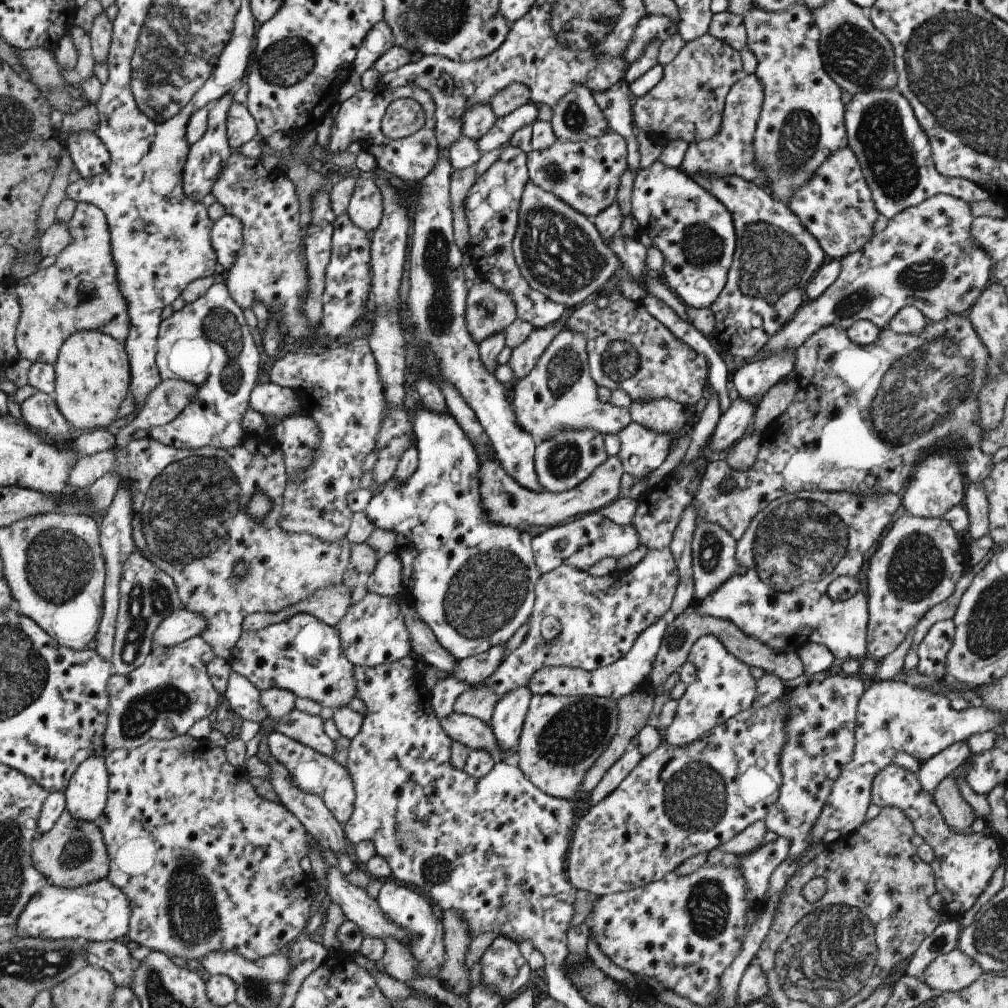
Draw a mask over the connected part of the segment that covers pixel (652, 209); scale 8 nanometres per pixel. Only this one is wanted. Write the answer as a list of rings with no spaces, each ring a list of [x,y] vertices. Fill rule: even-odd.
[[[655,160],[651,168],[634,176],[631,188],[630,214],[639,222],[636,236],[646,234],[651,244],[664,258],[662,279],[676,297],[691,308],[708,308],[725,286],[727,270],[736,247],[731,216],[727,209],[706,190],[691,180],[678,168],[667,168],[661,160]]]

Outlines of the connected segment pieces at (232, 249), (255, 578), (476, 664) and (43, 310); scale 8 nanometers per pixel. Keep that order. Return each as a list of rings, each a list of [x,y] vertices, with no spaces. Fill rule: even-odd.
[[[229,214],[213,221],[211,232],[209,232],[211,246],[215,252],[216,262],[229,270],[237,250],[243,246],[243,224]]]
[[[253,429],[251,434],[246,434],[241,440],[241,444],[237,444],[235,448],[216,449],[216,448],[196,448],[196,449],[176,449],[172,446],[165,446],[151,437],[147,436],[141,439],[131,439],[125,445],[123,450],[111,450],[97,452],[97,454],[92,454],[91,456],[81,456],[73,468],[69,470],[69,476],[67,476],[68,490],[83,493],[93,481],[97,478],[101,478],[107,472],[115,472],[118,478],[121,480],[129,480],[129,492],[131,492],[131,500],[133,500],[133,512],[131,512],[131,530],[132,539],[134,542],[134,548],[139,550],[145,558],[149,558],[159,570],[163,570],[167,576],[171,576],[177,592],[177,596],[181,604],[183,604],[184,609],[191,614],[199,614],[205,618],[205,628],[203,632],[199,634],[207,646],[211,648],[215,657],[222,659],[228,659],[231,654],[231,649],[235,646],[235,641],[239,638],[241,633],[241,622],[244,616],[247,614],[260,612],[263,614],[275,614],[287,606],[293,606],[297,602],[301,602],[303,598],[307,598],[309,594],[313,594],[315,590],[321,590],[321,588],[327,588],[327,586],[339,586],[341,584],[341,576],[347,564],[349,564],[349,542],[345,542],[347,538],[345,535],[341,536],[337,542],[323,542],[319,538],[314,536],[309,536],[306,532],[293,533],[293,532],[283,532],[277,524],[279,520],[279,515],[282,507],[282,496],[285,488],[285,463],[283,462],[283,453],[279,450],[279,446],[269,438],[265,438],[266,429]],[[255,492],[263,492],[267,496],[267,500],[271,502],[271,510],[267,512],[267,516],[261,520],[261,522],[253,522],[251,516],[245,512],[245,506],[247,502],[251,499],[251,496]],[[237,562],[245,562],[245,574],[243,576],[235,576],[233,574],[233,568]]]
[[[500,644],[485,650],[485,652],[457,660],[457,664],[451,670],[450,675],[455,680],[465,682],[469,686],[481,684],[504,659],[503,652],[505,652],[505,645]]]
[[[76,203],[67,230],[69,244],[55,255],[55,262],[14,286],[19,302],[14,343],[18,358],[29,362],[55,364],[63,340],[77,330],[97,330],[120,343],[129,334],[127,307],[117,288],[110,236],[102,210],[93,204]]]

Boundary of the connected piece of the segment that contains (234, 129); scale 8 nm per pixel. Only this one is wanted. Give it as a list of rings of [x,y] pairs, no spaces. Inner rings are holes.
[[[232,101],[226,112],[225,134],[231,150],[243,146],[256,134],[256,124],[244,104]]]

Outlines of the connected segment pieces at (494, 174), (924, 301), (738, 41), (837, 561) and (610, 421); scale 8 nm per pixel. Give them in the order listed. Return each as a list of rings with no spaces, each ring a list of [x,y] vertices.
[[[503,148],[499,158],[474,180],[469,192],[465,194],[463,212],[469,235],[466,254],[470,258],[470,265],[481,279],[511,296],[519,320],[528,322],[532,328],[545,328],[553,324],[565,308],[529,288],[525,278],[519,274],[512,251],[521,192],[528,180],[525,158],[526,154],[517,148]]]
[[[949,194],[930,196],[923,202],[895,214],[889,219],[887,226],[875,235],[871,235],[859,250],[840,259],[837,278],[817,300],[801,303],[789,322],[763,344],[759,358],[797,350],[806,338],[817,332],[817,329],[829,324],[846,329],[858,320],[866,320],[877,330],[885,331],[887,322],[893,320],[893,316],[903,306],[914,306],[927,322],[931,323],[943,320],[947,314],[965,314],[987,286],[993,261],[985,254],[985,250],[975,246],[975,242],[971,240],[969,234],[971,221],[971,211],[967,203]]]
[[[728,10],[712,13],[708,33],[737,52],[746,48],[746,30],[742,18]]]
[[[797,491],[784,494],[762,507],[747,525],[743,536],[735,541],[735,560],[739,572],[729,576],[717,590],[695,601],[694,608],[703,616],[731,622],[745,636],[759,640],[776,651],[795,651],[809,642],[821,644],[840,663],[847,659],[861,660],[866,654],[868,612],[866,598],[857,590],[848,603],[832,601],[825,594],[827,585],[837,576],[857,578],[863,556],[877,536],[887,528],[901,509],[899,495],[885,492],[875,496],[855,496],[851,492]]]
[[[566,326],[549,342],[531,372],[525,378],[513,381],[511,387],[511,410],[515,424],[525,430],[535,443],[553,438],[563,430],[587,429],[602,435],[616,435],[631,422],[628,408],[598,400],[597,386],[591,380],[588,370],[585,338]]]

